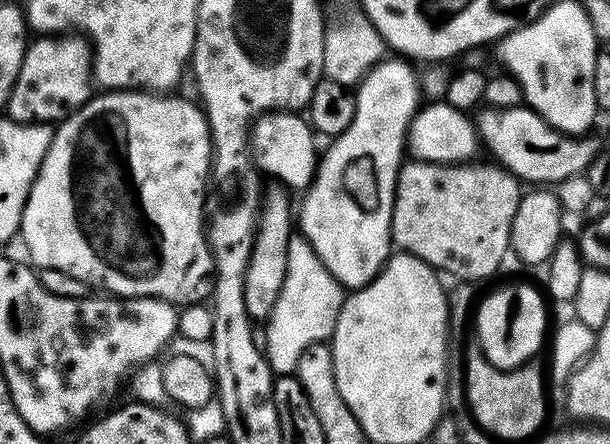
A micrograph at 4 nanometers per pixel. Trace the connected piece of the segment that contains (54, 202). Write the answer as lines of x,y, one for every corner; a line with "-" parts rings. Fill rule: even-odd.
137,89
100,92
97,98
96,95
89,97
84,105
73,110
55,127
52,143
30,188
20,221
19,237
24,238
24,246
37,267
49,266
52,270
61,270
72,278
101,286
104,289
101,291
121,298
164,298
173,304
196,304
201,301
200,293
209,289
214,274
212,250
208,247
206,233
206,191
210,186
212,168
212,136
208,133
208,119
195,101
192,103
184,98
172,97
176,96
168,92

